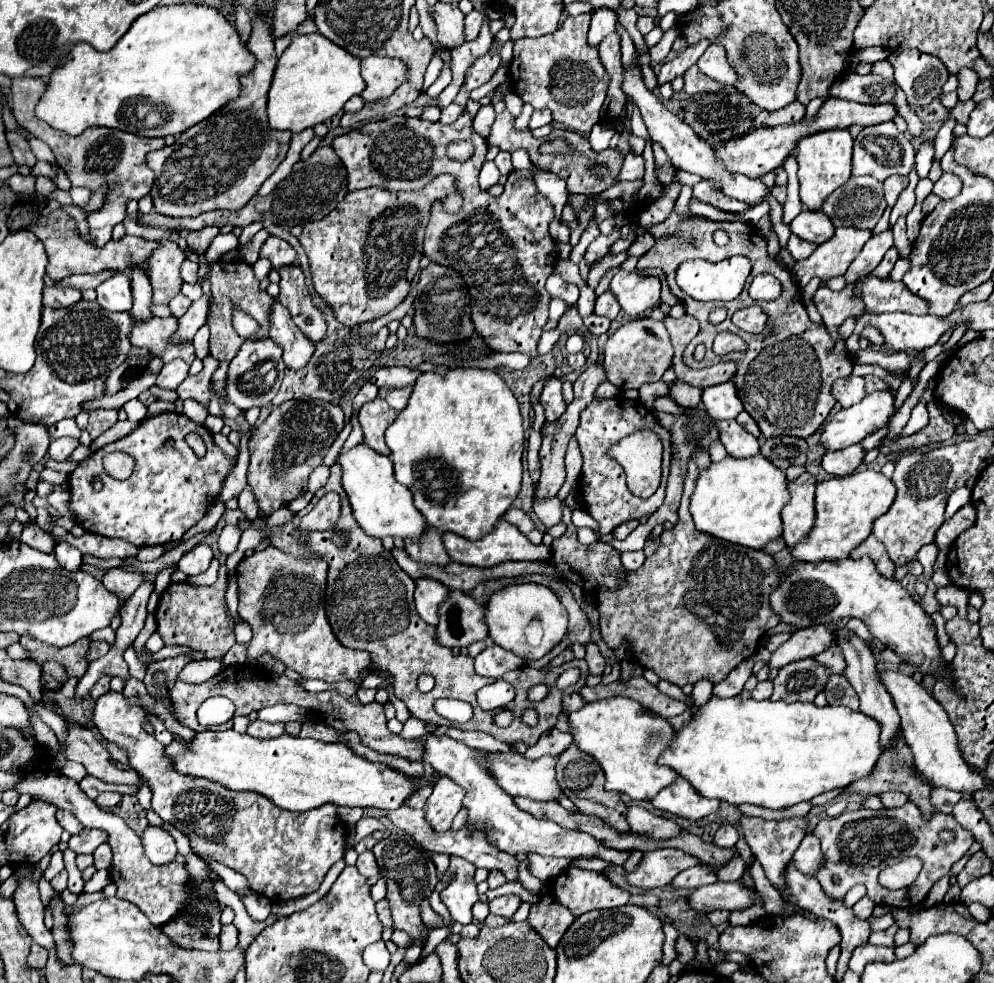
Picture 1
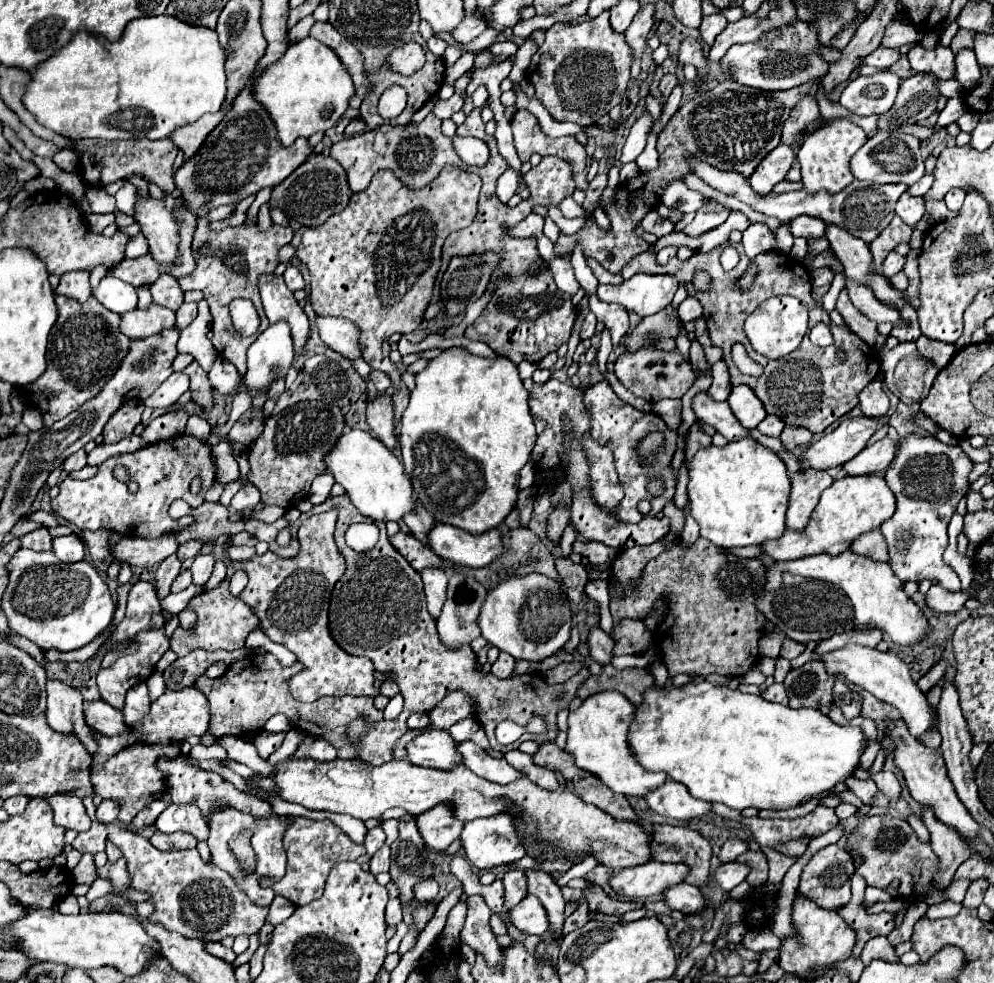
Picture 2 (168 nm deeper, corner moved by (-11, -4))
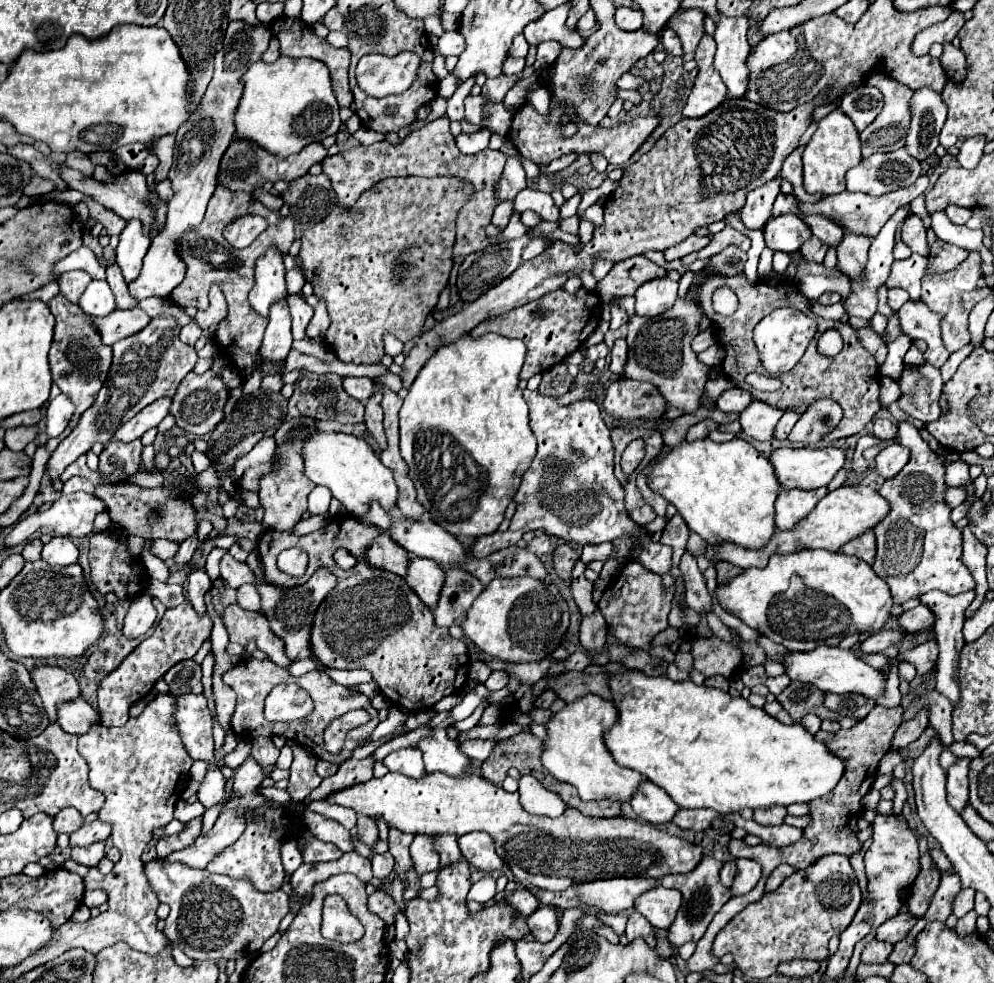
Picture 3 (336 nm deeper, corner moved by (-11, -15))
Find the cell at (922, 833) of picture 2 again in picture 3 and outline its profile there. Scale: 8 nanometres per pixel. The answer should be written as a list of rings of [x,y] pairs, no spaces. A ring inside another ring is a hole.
[[[961,889],[959,895],[953,901],[953,914],[959,919],[973,909],[973,899],[975,899],[975,891],[973,889]]]

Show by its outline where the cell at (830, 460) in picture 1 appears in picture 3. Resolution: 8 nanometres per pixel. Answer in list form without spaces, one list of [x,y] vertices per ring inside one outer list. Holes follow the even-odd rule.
[[[893,443],[893,445],[885,447],[875,457],[875,473],[889,479],[889,477],[897,475],[905,467],[907,459],[909,459],[909,451],[905,447],[901,447],[899,443]]]

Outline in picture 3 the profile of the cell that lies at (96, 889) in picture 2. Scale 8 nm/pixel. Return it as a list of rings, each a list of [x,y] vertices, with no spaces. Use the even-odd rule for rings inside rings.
[[[85,891],[85,897],[83,897],[83,903],[93,909],[93,907],[99,907],[107,901],[107,895],[103,895],[103,891]]]

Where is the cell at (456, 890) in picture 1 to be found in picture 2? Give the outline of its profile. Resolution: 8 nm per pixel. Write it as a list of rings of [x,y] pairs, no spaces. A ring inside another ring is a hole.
[[[469,896],[467,898],[467,918],[465,926],[461,930],[461,940],[477,954],[481,954],[487,962],[487,966],[501,966],[503,956],[501,956],[501,946],[497,944],[495,934],[491,932],[489,918],[491,910],[485,904],[481,896]]]

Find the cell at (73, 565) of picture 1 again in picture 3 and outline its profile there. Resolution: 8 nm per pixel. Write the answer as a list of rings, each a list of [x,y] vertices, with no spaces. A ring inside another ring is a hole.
[[[53,537],[45,547],[41,555],[47,563],[67,567],[79,561],[79,549],[77,545],[67,537]]]

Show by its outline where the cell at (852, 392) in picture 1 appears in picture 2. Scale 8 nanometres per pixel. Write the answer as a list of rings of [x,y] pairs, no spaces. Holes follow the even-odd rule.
[[[873,380],[861,394],[859,394],[859,406],[869,418],[885,416],[889,410],[889,398],[881,386],[879,380]]]

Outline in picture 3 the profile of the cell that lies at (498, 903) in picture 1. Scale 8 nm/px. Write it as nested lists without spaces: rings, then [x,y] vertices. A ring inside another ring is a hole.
[[[541,905],[539,911],[535,911],[527,917],[527,925],[529,925],[535,941],[539,941],[539,943],[551,941],[557,933],[555,909],[551,905]]]

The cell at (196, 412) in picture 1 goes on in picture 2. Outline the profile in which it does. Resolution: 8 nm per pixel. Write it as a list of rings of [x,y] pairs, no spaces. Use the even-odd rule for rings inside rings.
[[[191,416],[189,422],[187,422],[187,428],[185,428],[185,434],[195,436],[195,438],[199,438],[199,440],[207,440],[207,438],[209,438],[209,430],[211,430],[211,426],[207,424],[205,418],[201,418],[201,416]]]

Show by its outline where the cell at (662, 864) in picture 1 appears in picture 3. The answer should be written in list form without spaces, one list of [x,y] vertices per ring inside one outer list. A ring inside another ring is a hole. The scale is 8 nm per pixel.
[[[617,877],[617,879],[605,879],[605,881],[593,881],[579,887],[579,897],[595,909],[601,909],[605,913],[621,913],[625,909],[631,909],[635,905],[635,899],[643,895],[645,891],[657,887],[657,879],[647,877]]]

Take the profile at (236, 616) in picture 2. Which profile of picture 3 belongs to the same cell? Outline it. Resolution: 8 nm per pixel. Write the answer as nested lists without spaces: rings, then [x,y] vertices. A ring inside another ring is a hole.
[[[227,605],[223,609],[223,623],[231,641],[241,643],[243,647],[249,641],[255,641],[257,649],[267,653],[273,663],[281,667],[287,667],[291,663],[285,657],[283,641],[277,639],[277,635],[271,635],[271,629],[267,627],[267,619],[261,613],[243,611],[237,605]]]

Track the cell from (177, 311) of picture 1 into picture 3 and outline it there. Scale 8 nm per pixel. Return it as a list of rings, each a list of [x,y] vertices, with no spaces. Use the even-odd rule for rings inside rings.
[[[195,321],[187,323],[187,325],[181,329],[181,341],[187,343],[187,345],[195,345],[195,341],[197,341],[199,337],[201,337],[201,327],[199,327]]]

